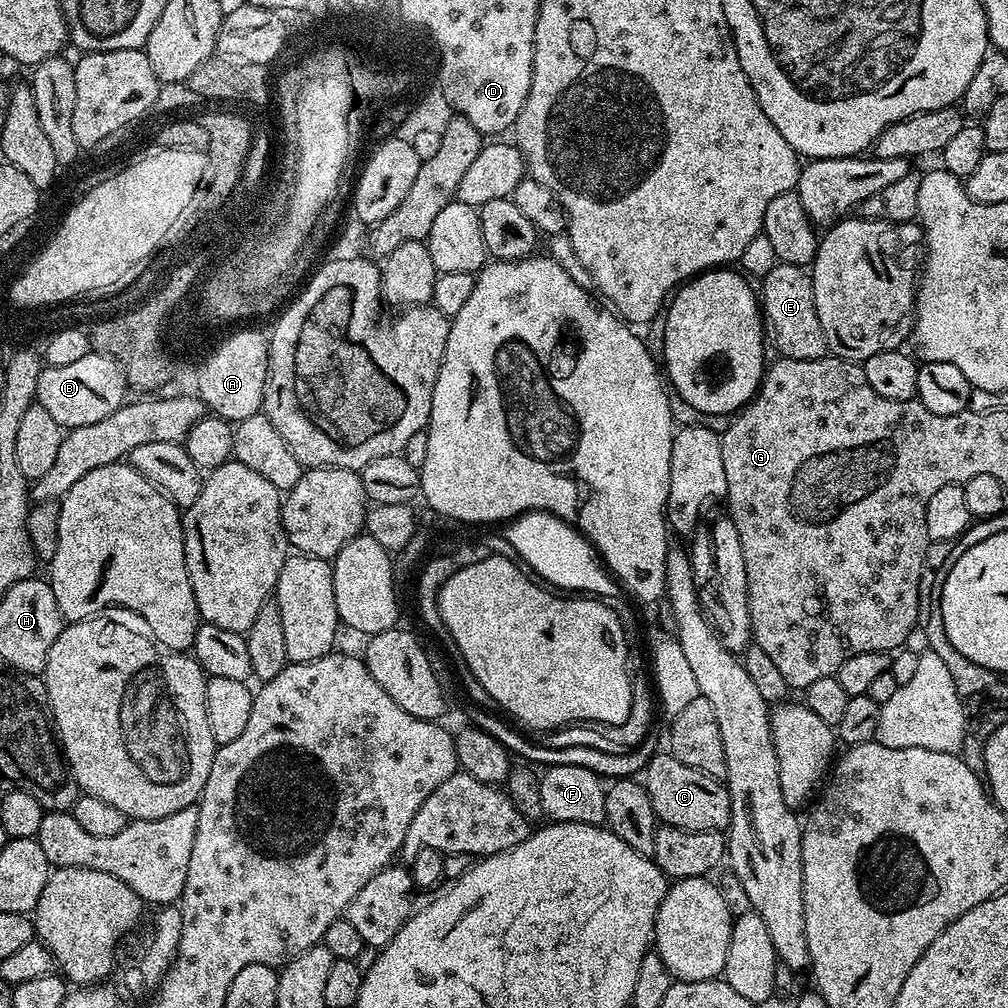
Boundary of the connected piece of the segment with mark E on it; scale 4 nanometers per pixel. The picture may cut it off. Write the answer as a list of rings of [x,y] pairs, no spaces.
[[[777,263],[770,274],[762,278],[758,299],[762,305],[764,331],[769,345],[777,348],[785,360],[813,360],[829,355],[826,334],[822,334],[822,322],[818,322],[818,310],[814,306],[812,277],[805,269],[793,264]]]

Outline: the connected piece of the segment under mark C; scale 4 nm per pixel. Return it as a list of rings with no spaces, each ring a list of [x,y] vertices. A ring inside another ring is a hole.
[[[657,754],[645,766],[642,783],[650,794],[650,802],[660,824],[682,830],[723,833],[732,822],[732,803],[727,787],[712,776],[702,774],[671,754]]]

